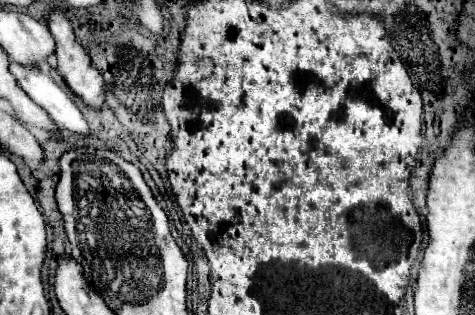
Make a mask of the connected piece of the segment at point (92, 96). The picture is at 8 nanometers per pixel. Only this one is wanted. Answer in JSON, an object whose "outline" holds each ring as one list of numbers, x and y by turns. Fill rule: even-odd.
{"outline":[[50,8,48,14,46,14,46,24,48,24,48,30,52,32,54,42,56,42,58,70,60,70,60,74,64,76,64,82,70,86,70,90,72,90,76,96,82,98,82,102,84,102,86,106,100,108,102,102,104,102,104,80,102,80,100,72,98,72,96,68,92,68,90,56,86,54,84,46,76,40,70,20,64,16,64,12,62,12,60,8]]}

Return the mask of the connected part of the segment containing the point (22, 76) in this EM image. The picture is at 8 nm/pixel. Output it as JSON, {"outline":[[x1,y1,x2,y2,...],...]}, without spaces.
{"outline":[[14,60,10,62,12,76,20,84,20,88,40,106,44,108,52,120,70,132,78,134,90,134,88,124,78,110,78,106,72,102,72,98,50,78,46,72,32,72,30,68,20,68]]}

